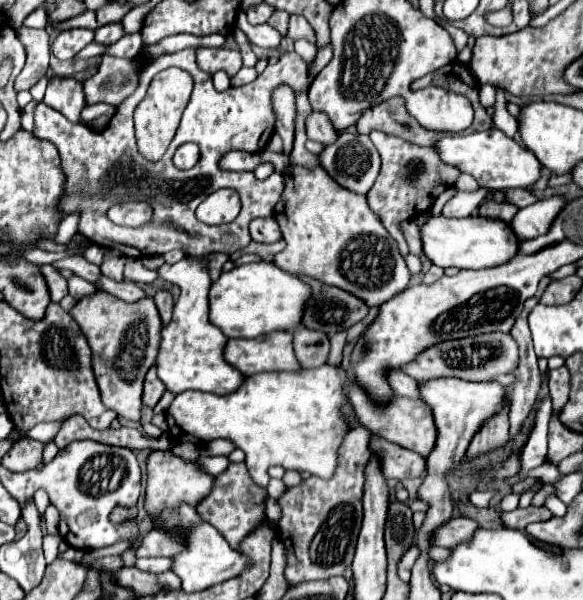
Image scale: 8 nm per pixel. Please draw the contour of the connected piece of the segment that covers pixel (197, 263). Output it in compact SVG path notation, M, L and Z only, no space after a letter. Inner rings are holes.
M205 256L203 258L183 258L177 264L163 264L157 268L159 278L173 282L181 288L179 302L173 310L173 320L163 326L161 330L161 348L157 356L157 376L163 380L167 390L173 394L185 392L185 390L203 390L213 394L231 394L235 392L245 376L233 368L223 358L223 350L227 344L227 338L219 328L207 320L207 288L211 288L211 280L205 268Z

